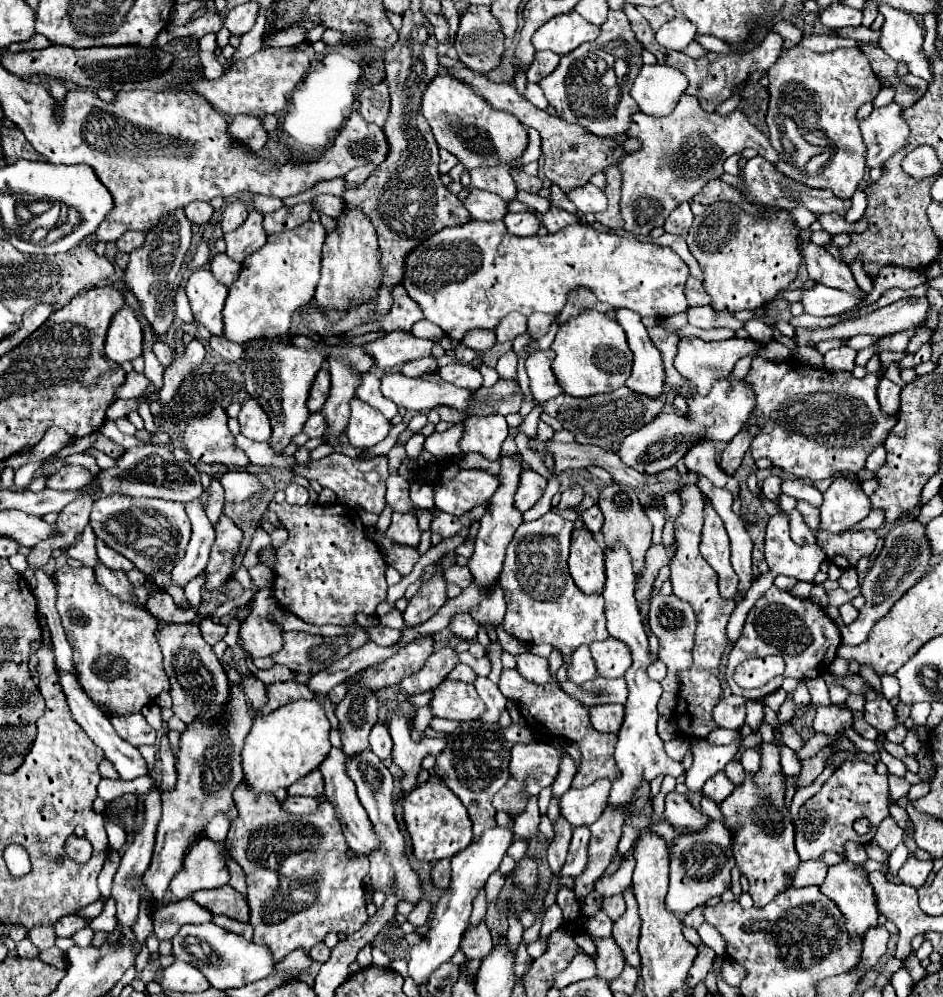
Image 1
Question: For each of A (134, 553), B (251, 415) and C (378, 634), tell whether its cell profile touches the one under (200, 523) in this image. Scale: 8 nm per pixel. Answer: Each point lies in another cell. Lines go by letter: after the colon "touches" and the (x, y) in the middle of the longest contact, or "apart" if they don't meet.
A: touches (189, 538)
B: apart
C: apart

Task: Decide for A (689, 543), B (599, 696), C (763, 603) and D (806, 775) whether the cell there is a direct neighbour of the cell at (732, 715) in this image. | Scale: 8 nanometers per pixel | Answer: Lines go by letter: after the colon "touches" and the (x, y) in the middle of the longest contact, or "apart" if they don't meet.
A: touches (712, 711)
B: apart
C: touches (740, 696)
D: apart

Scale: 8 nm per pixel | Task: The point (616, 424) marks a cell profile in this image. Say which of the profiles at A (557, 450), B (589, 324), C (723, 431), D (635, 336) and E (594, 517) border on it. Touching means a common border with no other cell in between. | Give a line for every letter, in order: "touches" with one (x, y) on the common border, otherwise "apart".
A: touches (595, 445)
B: touches (591, 395)
C: touches (634, 431)
D: touches (643, 394)
E: apart

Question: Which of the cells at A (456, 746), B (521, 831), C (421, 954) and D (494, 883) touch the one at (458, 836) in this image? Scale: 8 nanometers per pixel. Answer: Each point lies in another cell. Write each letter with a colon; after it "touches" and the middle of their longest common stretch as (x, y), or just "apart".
A: touches (463, 805)
B: apart
C: touches (462, 850)
D: apart

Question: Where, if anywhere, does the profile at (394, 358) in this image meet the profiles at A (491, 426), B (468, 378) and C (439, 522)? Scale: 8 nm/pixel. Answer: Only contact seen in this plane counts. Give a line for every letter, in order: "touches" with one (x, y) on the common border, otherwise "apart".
A: apart
B: apart
C: apart

